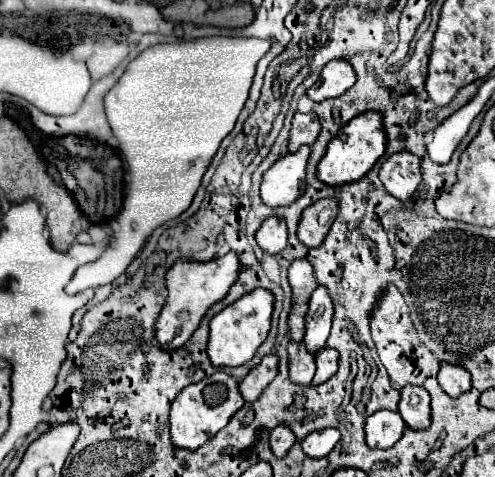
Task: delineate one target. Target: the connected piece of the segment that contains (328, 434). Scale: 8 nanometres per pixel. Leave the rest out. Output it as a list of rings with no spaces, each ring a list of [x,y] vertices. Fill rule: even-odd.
[[[321,429],[321,431],[313,431],[309,433],[303,441],[301,447],[309,457],[327,457],[331,453],[331,449],[337,445],[337,441],[341,439],[339,429]]]

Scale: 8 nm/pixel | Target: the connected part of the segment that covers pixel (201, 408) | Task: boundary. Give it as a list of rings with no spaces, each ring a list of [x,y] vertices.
[[[217,371],[203,381],[187,385],[175,399],[171,407],[171,441],[183,449],[199,449],[207,439],[211,439],[217,431],[221,431],[229,419],[243,407],[243,395],[239,391],[239,383],[233,375],[225,371]]]

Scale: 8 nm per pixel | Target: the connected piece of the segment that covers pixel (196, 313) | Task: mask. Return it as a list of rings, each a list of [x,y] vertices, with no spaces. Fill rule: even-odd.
[[[229,251],[223,257],[205,263],[191,259],[177,259],[175,265],[167,271],[169,297],[155,323],[155,335],[161,347],[169,351],[183,347],[199,327],[207,309],[227,295],[229,287],[237,281],[237,277],[239,277],[239,257],[235,251]]]

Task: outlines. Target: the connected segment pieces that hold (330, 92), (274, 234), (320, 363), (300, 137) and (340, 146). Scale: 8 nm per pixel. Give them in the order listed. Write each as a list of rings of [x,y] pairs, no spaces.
[[[337,59],[337,61],[327,63],[321,69],[319,81],[307,91],[307,95],[313,101],[323,101],[323,99],[329,99],[329,97],[343,95],[353,85],[355,85],[353,65],[345,59]]]
[[[273,215],[267,217],[263,221],[263,225],[259,227],[259,231],[255,233],[255,239],[259,243],[259,247],[265,253],[281,253],[287,247],[287,225],[285,219]]]
[[[329,347],[321,349],[317,353],[317,373],[315,373],[311,385],[319,385],[319,383],[327,381],[329,377],[333,377],[337,373],[337,367],[339,367],[339,353]]]
[[[295,113],[291,139],[289,139],[289,151],[297,151],[301,145],[313,145],[319,131],[321,131],[321,123],[315,113],[313,113],[313,121],[309,113]]]
[[[361,113],[355,119],[351,119],[347,125],[339,129],[339,133],[331,139],[325,157],[319,163],[317,175],[323,179],[323,183],[335,187],[343,183],[351,183],[361,179],[375,163],[377,159],[385,153],[385,129],[383,129],[383,119],[381,113]]]

